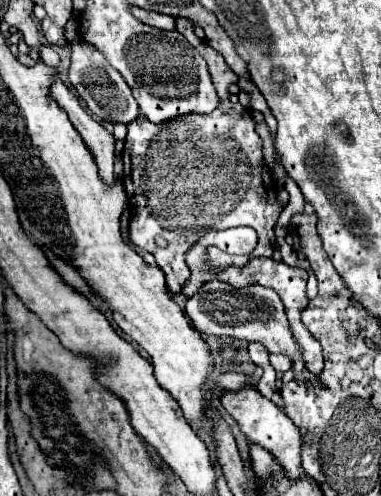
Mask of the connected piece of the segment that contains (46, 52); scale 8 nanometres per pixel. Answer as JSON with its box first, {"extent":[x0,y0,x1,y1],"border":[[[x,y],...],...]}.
{"extent":[38,45,60,67],"border":[[[42,45],[38,53],[40,53],[40,59],[42,59],[46,65],[52,65],[52,67],[56,67],[56,65],[60,63],[60,57],[56,55],[56,51],[54,51],[52,47],[44,47],[44,45]]]}

